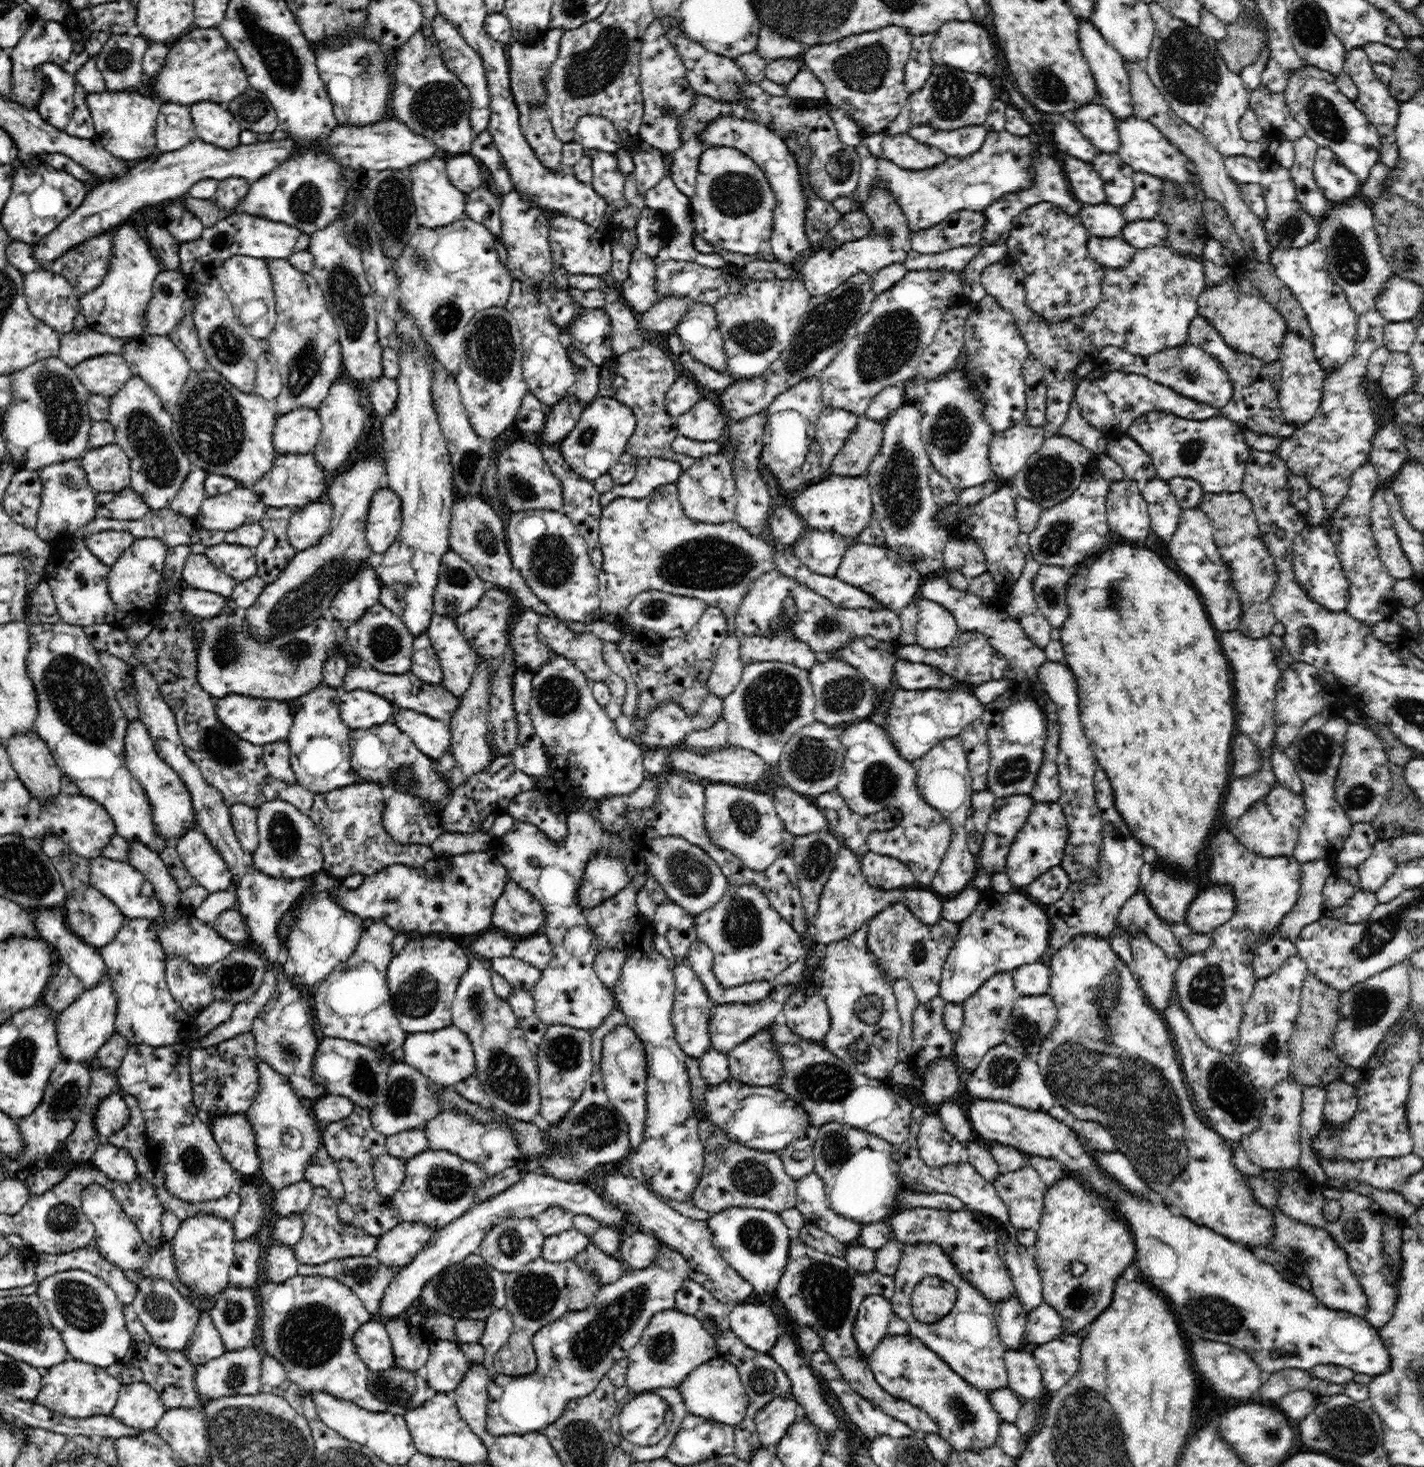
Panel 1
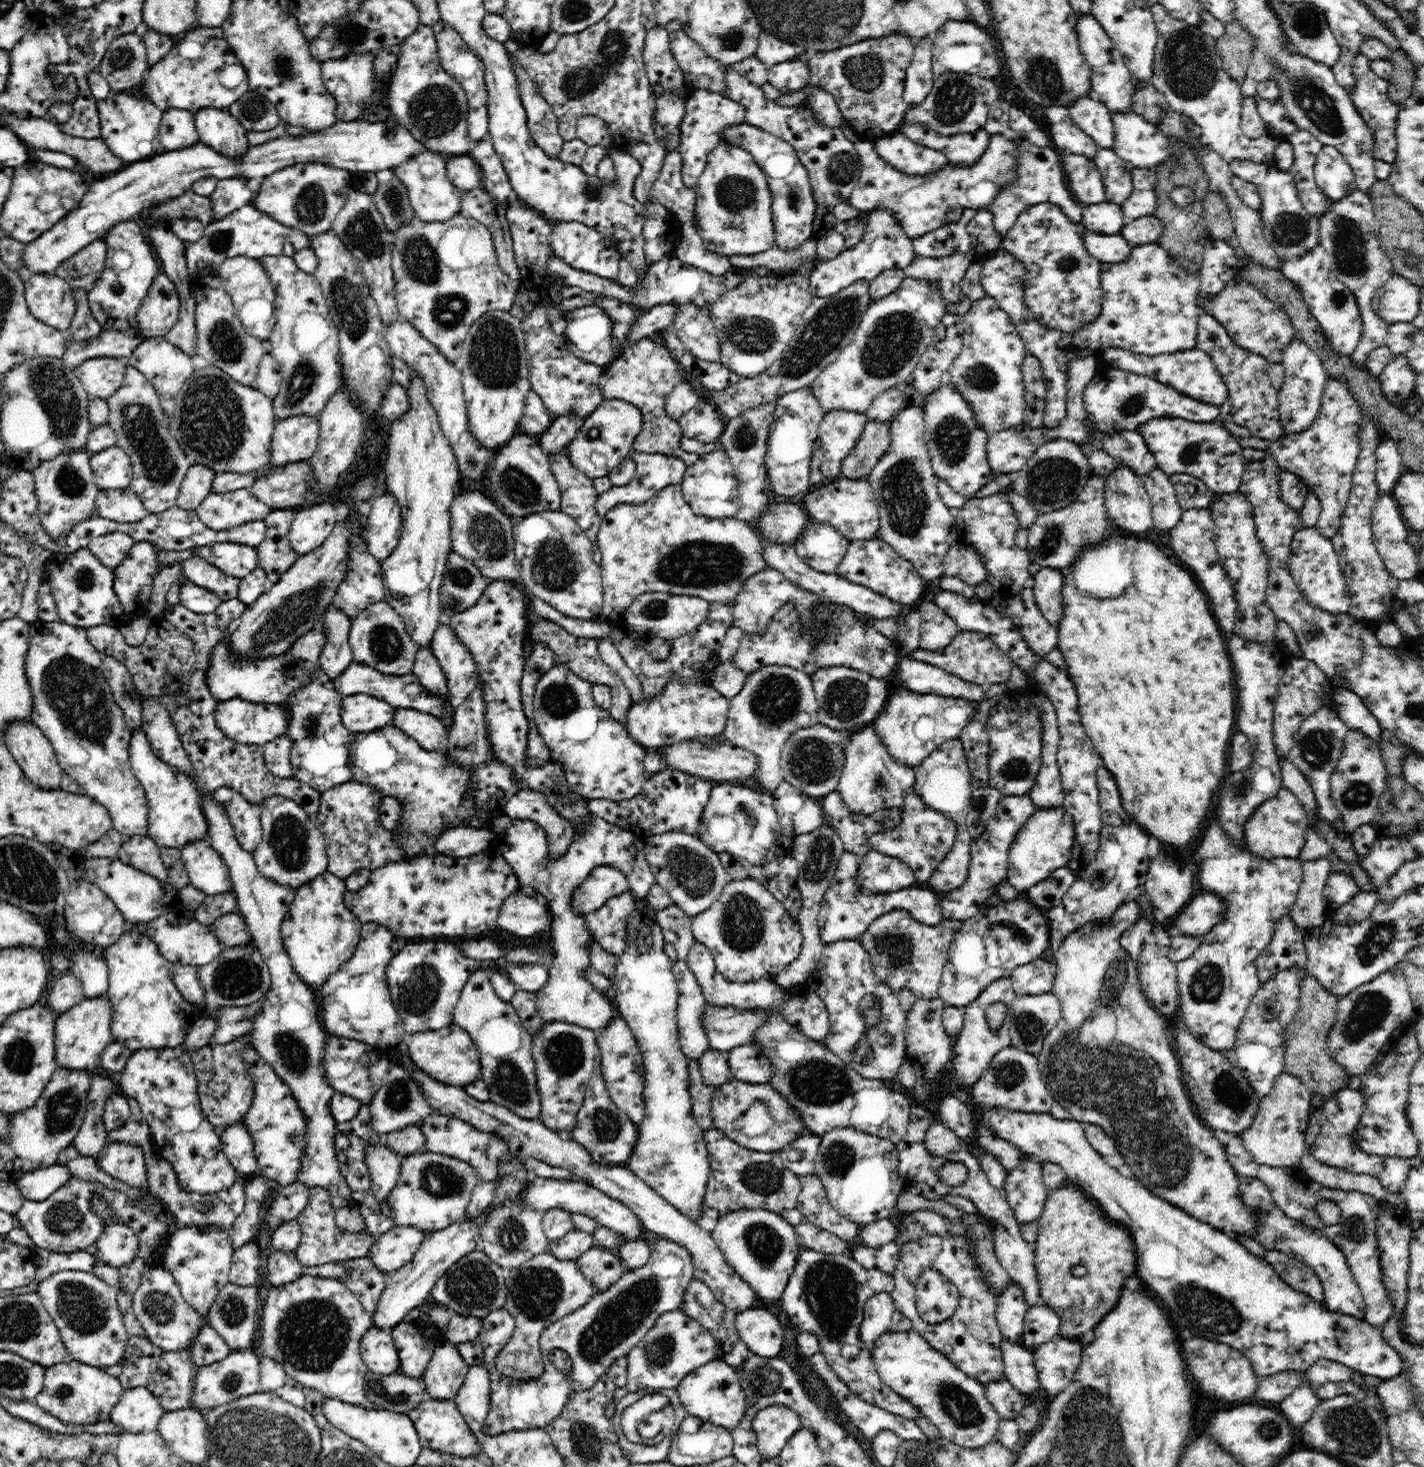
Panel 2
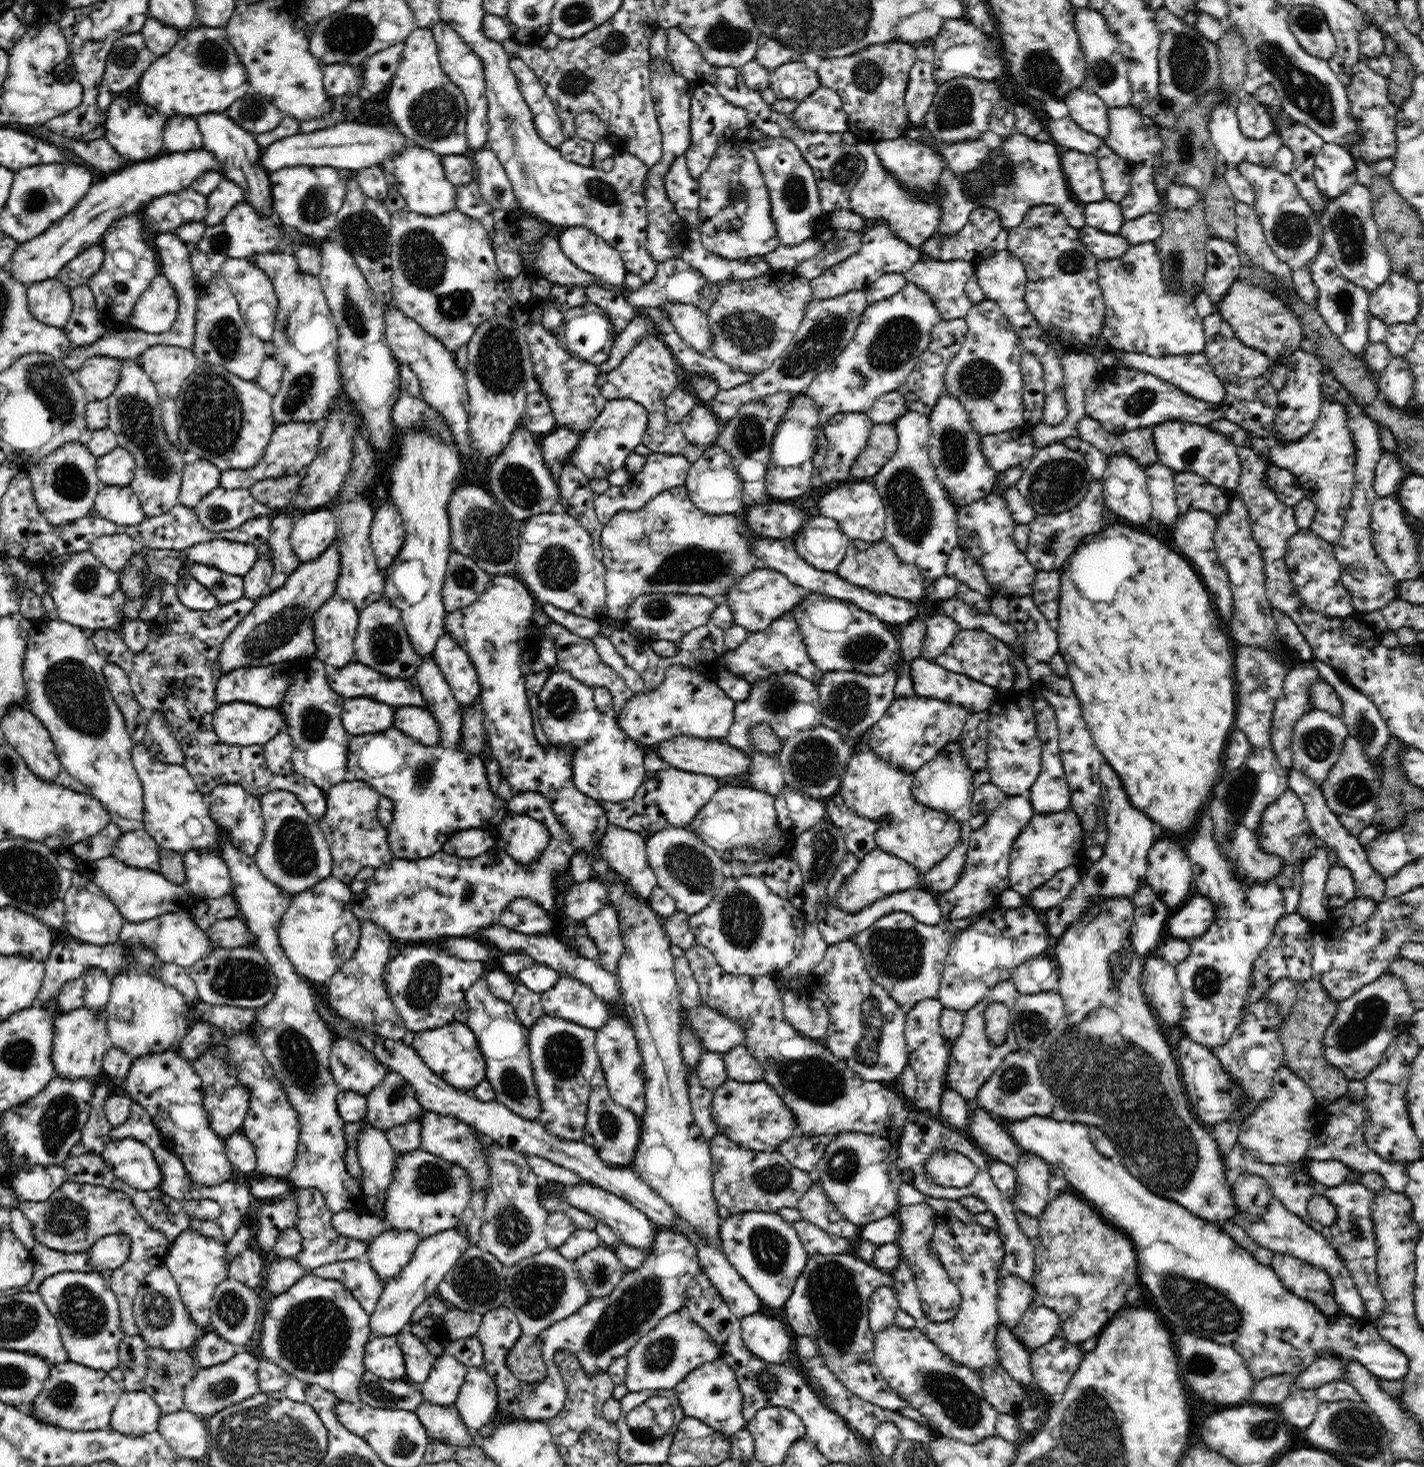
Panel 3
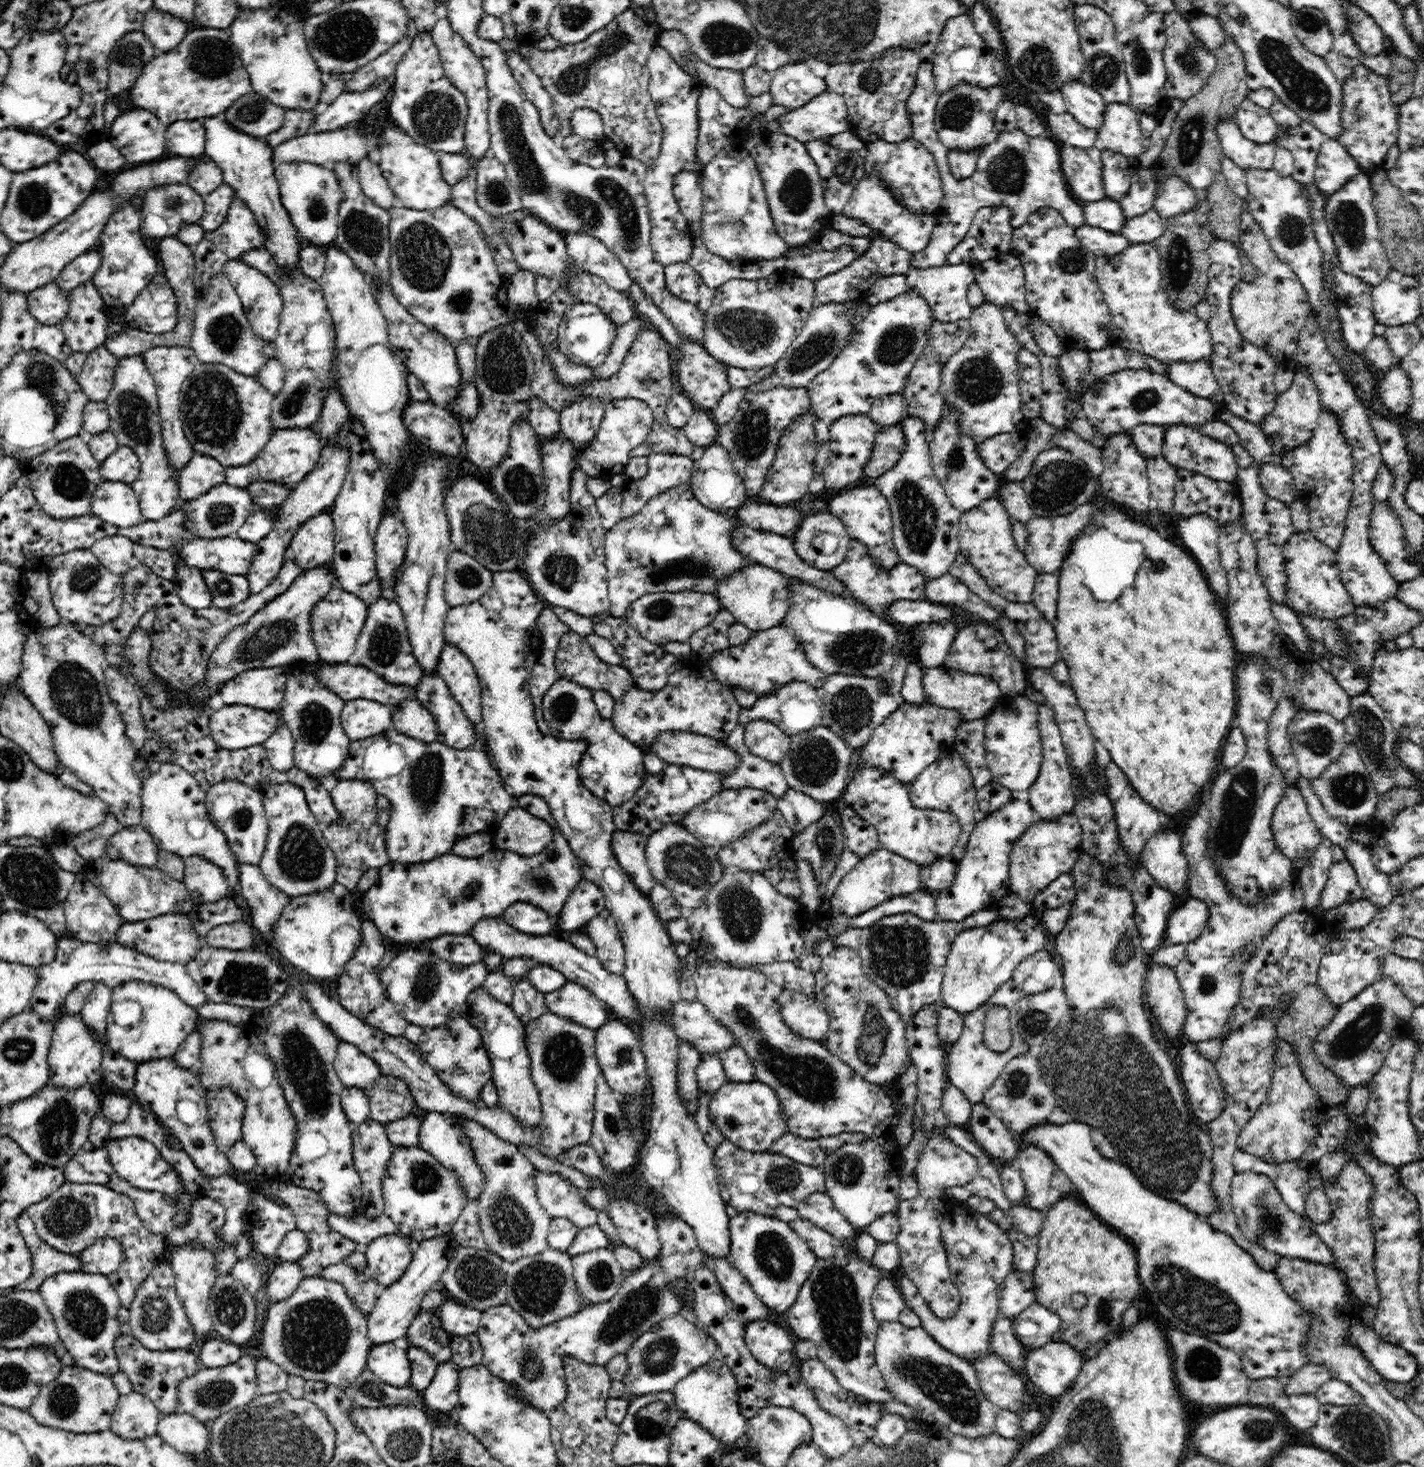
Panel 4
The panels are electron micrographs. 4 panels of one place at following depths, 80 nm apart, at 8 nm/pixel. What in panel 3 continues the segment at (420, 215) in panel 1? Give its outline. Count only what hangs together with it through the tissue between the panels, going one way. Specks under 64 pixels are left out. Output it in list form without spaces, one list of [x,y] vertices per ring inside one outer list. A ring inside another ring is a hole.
[[[411,143],[400,154],[386,160],[381,167],[384,173],[389,174],[390,183],[396,185],[400,195],[404,197],[406,209],[428,216],[440,216],[450,210],[457,210],[457,186],[454,186],[446,178],[441,154]]]

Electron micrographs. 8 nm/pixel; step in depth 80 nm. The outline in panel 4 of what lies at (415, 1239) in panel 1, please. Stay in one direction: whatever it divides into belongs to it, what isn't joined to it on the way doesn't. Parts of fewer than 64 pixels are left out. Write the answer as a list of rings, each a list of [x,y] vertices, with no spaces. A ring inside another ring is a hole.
[[[390,1234],[374,1239],[363,1249],[371,1278],[385,1288],[412,1264],[415,1242],[404,1234]]]

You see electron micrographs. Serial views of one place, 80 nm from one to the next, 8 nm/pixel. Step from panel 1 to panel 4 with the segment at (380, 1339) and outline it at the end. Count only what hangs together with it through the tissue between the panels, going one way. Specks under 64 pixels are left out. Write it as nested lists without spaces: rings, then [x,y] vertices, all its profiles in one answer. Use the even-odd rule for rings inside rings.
[[[406,1337],[371,1345],[367,1356],[367,1367],[380,1380],[397,1387],[408,1387],[411,1381],[411,1364],[407,1355]]]

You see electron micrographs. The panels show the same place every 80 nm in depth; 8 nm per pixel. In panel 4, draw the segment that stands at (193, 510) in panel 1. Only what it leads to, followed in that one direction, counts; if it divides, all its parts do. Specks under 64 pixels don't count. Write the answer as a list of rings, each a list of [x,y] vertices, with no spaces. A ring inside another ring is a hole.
[[[194,454],[188,464],[179,472],[179,498],[182,503],[196,500],[213,486],[225,482],[226,467],[215,458]]]

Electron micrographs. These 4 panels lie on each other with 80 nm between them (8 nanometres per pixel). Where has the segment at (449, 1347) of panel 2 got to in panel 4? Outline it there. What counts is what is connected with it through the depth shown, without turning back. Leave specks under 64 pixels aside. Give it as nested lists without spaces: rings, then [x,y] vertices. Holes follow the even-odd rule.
[[[452,1360],[437,1364],[434,1378],[422,1394],[426,1409],[438,1413],[454,1411],[459,1402],[460,1368]]]

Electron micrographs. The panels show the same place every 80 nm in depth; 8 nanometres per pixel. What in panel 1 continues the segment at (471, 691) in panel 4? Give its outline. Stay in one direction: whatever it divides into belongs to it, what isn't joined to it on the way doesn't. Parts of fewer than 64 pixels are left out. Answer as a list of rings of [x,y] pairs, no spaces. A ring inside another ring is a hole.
[[[434,612],[426,633],[438,655],[442,685],[461,698],[468,690],[479,663],[476,649],[460,633],[456,619],[452,617]]]

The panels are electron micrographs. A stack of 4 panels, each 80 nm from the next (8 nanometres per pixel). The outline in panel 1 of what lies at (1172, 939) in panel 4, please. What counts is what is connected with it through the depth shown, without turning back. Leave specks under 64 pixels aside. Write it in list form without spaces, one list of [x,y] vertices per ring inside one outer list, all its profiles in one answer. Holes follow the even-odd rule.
[[[1212,885],[1197,893],[1186,912],[1187,924],[1192,932],[1210,934],[1228,922],[1236,912],[1236,897],[1230,885]]]

